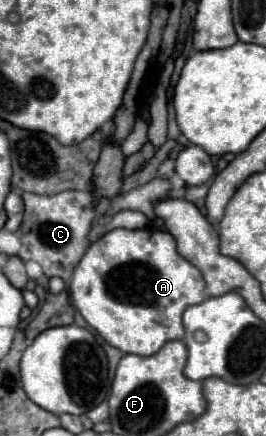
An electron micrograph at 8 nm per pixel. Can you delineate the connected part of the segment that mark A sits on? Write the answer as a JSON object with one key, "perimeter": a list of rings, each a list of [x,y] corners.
{"perimeter":[[[113,229],[85,251],[73,271],[69,291],[75,309],[109,345],[123,353],[155,355],[167,341],[183,339],[181,315],[185,307],[205,299],[205,281],[201,271],[177,253],[177,243],[169,231]]]}

